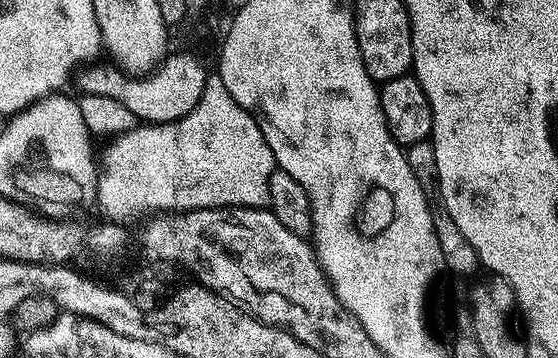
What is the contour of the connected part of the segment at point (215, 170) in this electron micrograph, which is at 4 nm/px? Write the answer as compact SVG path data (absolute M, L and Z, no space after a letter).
M217 74L207 75L206 85L204 86L203 96L199 104L187 116L180 117L179 120L168 121L166 123L143 123L141 126L132 129L130 132L123 132L115 135L109 141L110 145L106 148L106 153L100 156L100 171L98 173L98 194L96 204L99 204L106 212L134 212L137 208L158 208L154 210L185 210L195 208L232 208L248 207L265 209L270 203L269 198L269 176L276 169L274 155L270 149L270 143L264 138L260 130L258 121L251 113L247 112L234 100L224 86L222 79Z

